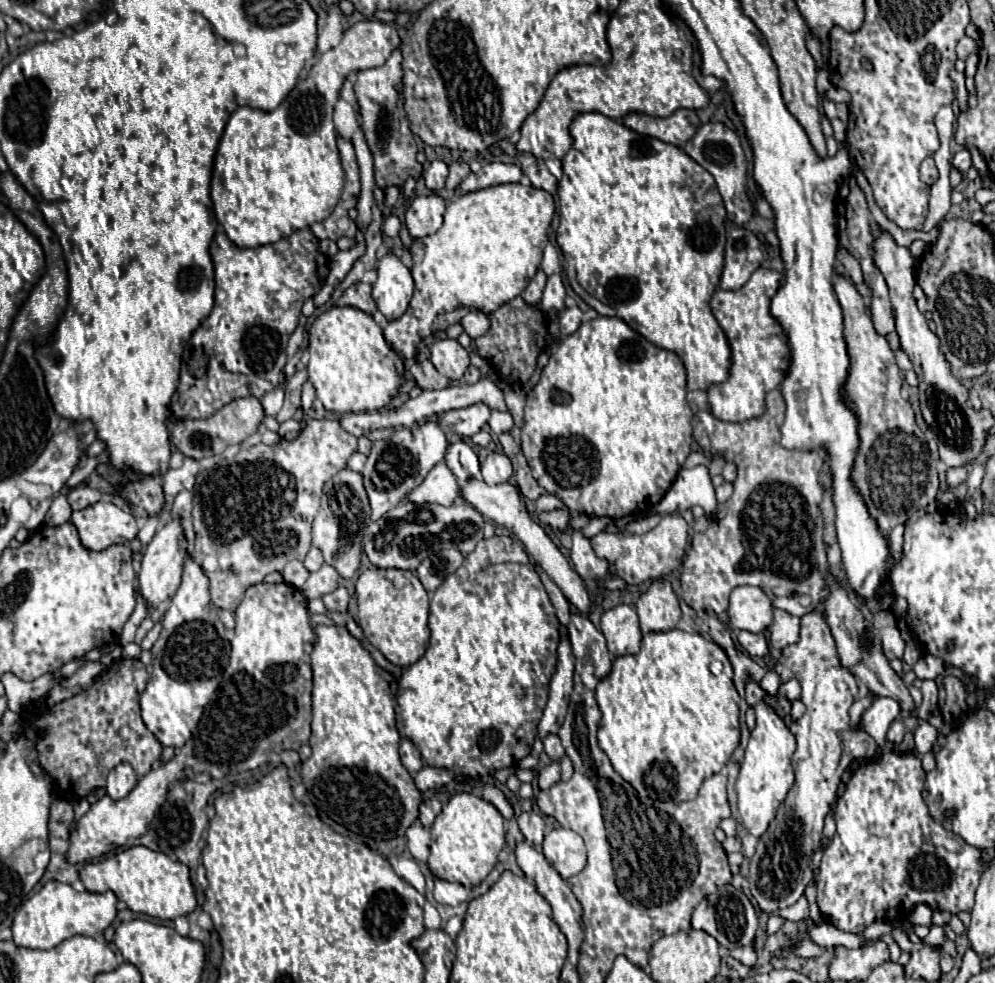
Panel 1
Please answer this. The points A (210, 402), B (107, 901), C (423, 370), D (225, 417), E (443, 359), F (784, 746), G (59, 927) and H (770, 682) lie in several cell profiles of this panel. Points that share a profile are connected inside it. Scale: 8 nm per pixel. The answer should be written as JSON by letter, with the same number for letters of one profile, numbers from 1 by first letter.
{"A":1,"B":2,"C":3,"D":4,"E":5,"F":6,"G":2,"H":7}

